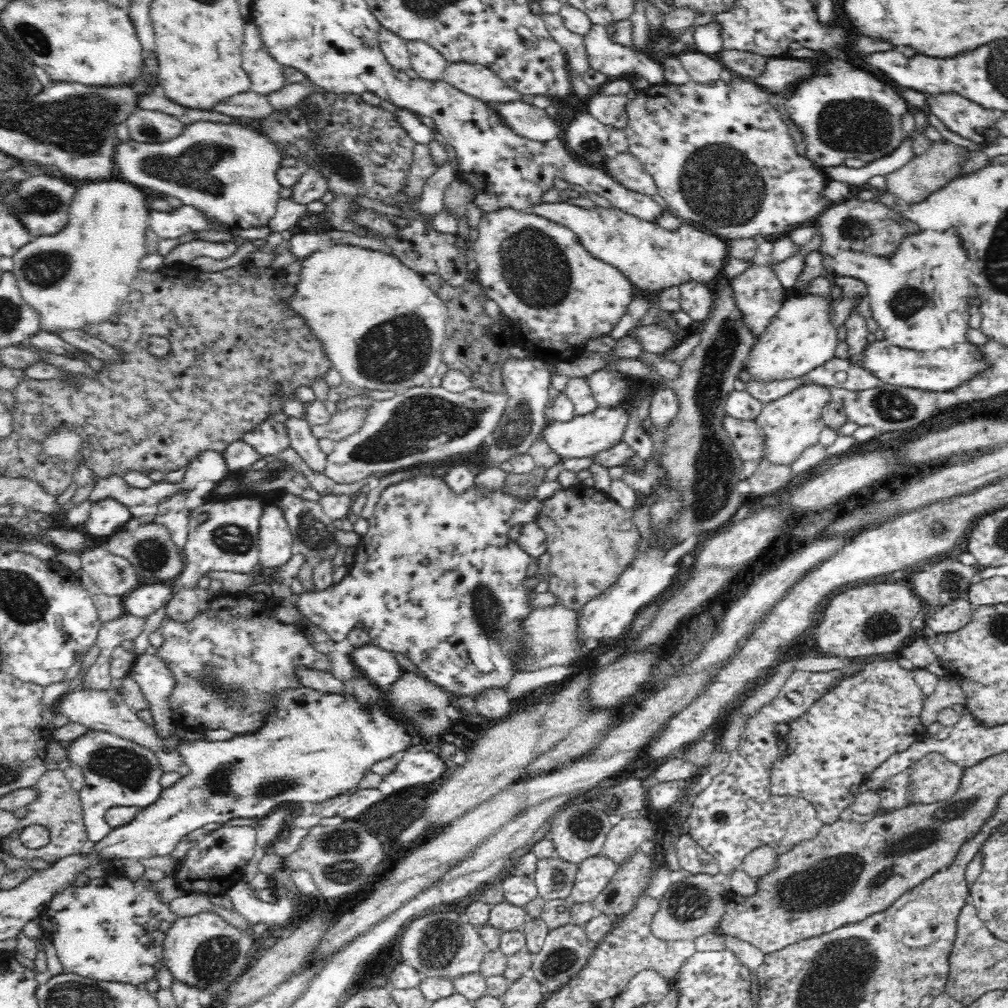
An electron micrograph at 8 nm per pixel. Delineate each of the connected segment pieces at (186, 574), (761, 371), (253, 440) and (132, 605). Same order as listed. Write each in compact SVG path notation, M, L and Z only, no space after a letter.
M213 500L191 512L189 533L181 550L185 559L184 570L171 581L174 588L196 588L199 579L208 571L253 572L259 562L259 523L264 504L260 500Z
M791 293L786 303L772 318L766 332L755 342L746 361L750 377L764 379L802 378L813 369L819 368L836 354L839 326L832 321L830 307L834 300L824 298L822 293Z
M272 418L264 419L255 427L244 431L240 439L257 450L261 457L280 454L282 450L290 447L283 424Z
M167 582L142 584L123 595L124 612L130 616L147 618L170 602L173 590L171 583Z

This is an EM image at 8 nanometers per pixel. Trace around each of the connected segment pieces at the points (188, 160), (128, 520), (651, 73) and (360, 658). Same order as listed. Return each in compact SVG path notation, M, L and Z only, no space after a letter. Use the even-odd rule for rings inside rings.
M198 119L186 123L181 133L164 142L120 142L114 154L116 170L122 180L174 196L214 224L244 222L224 224L232 230L267 226L278 202L285 197L277 172L287 154L284 145L272 141L248 121Z
M114 498L93 502L81 531L92 536L113 536L134 523L133 515L125 504Z
M592 23L585 34L589 67L610 79L621 74L640 74L650 84L666 84L662 65L634 46L611 42L604 25Z
M370 642L364 646L349 647L349 658L356 671L370 680L380 691L386 691L404 671L394 652Z

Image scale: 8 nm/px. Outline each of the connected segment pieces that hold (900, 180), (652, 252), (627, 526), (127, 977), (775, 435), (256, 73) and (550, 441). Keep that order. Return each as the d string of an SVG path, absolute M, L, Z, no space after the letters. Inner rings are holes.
M948 141L933 142L927 151L915 155L910 162L885 175L888 192L897 200L909 205L924 202L930 194L944 188L956 178L959 162L965 157L966 151L966 148Z
M566 200L557 203L543 202L530 208L538 216L549 218L570 228L590 254L613 264L626 274L636 286L637 293L646 297L658 297L665 289L681 285L690 280L690 274L698 274L692 266L696 252L696 266L708 266L708 287L713 287L728 258L726 242L691 223L684 223L678 230L670 231L645 221L632 214L626 214L614 206L585 209Z
M583 483L542 501L536 522L548 539L550 562L546 580L557 602L580 612L586 602L616 582L634 558L641 536L631 514L632 510L622 508L607 493Z
M109 861L98 878L84 879L53 894L38 918L44 936L56 948L64 973L134 986L143 986L148 980L156 980L156 974L165 966L164 940L168 936L168 930L178 920L178 915L170 909L170 902L162 899L160 891L154 889L154 881L156 880L148 878L148 875L141 878L126 876L126 870L122 870L118 862Z
M804 384L773 401L763 403L755 418L755 425L761 432L761 456L776 466L791 465L802 452L819 442L819 435L825 428L821 408L830 399L829 392L820 384Z
M245 19L242 68L250 77L250 89L260 94L280 90L287 82L282 63L270 55L261 38L260 29L252 19Z
M598 408L590 414L575 416L566 422L548 420L548 424L542 429L540 438L548 444L554 454L563 459L589 458L601 450L614 446L614 443L622 441L629 419L630 410L628 409Z

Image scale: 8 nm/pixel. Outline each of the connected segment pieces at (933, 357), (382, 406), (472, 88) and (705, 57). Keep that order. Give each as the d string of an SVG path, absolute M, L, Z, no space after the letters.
M885 338L867 342L863 346L858 367L876 377L882 384L920 391L942 392L942 390L952 390L956 384L966 382L966 379L985 367L979 352L975 350L976 347L976 344L965 341L950 346L948 350L914 351L891 345Z
M442 386L438 387L412 387L406 390L398 392L391 399L382 400L382 401L371 401L371 406L369 407L368 413L366 414L366 419L364 420L360 430L351 434L349 437L346 437L344 440L335 441L335 447L331 454L328 454L326 457L326 464L323 473L328 477L337 482L338 484L352 484L357 482L359 485L366 479L368 476L373 476L375 474L388 474L399 469L414 469L418 468L418 464L433 464L436 461L446 460L446 458L451 458L452 456L464 456L472 454L478 450L480 446L485 444L486 436L490 436L494 432L500 422L501 416L504 414L508 398L508 391L505 389L502 391L486 391L482 387L470 387L461 393L453 393L446 390Z
M449 63L441 79L462 92L491 104L522 101L521 92L508 86L494 71L479 64Z
M695 49L686 50L677 57L692 81L713 83L722 78L725 71L724 64L718 58Z

